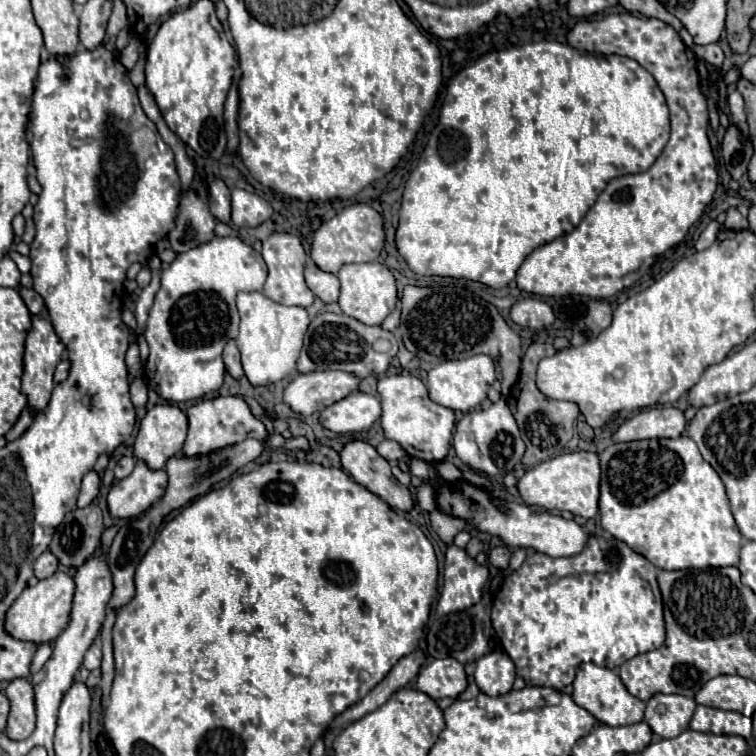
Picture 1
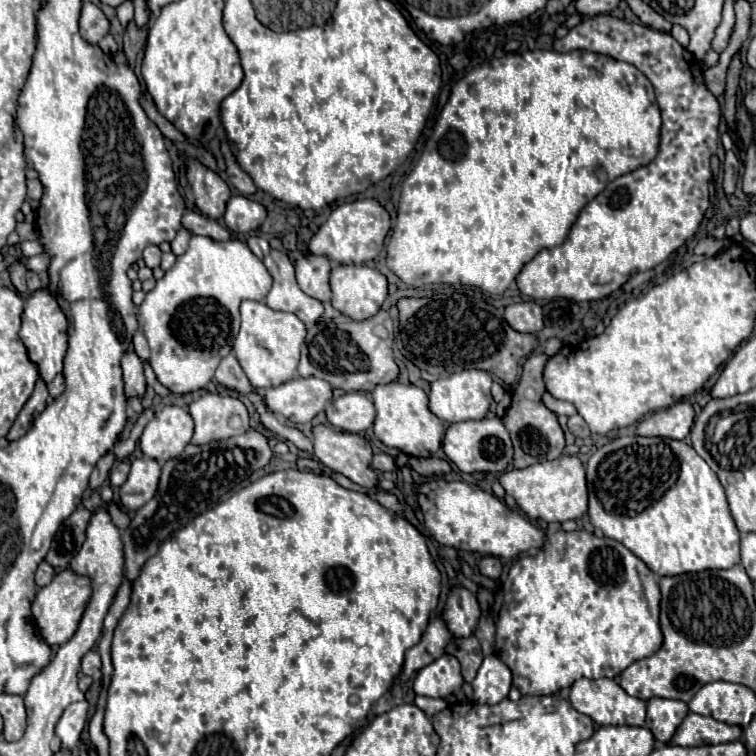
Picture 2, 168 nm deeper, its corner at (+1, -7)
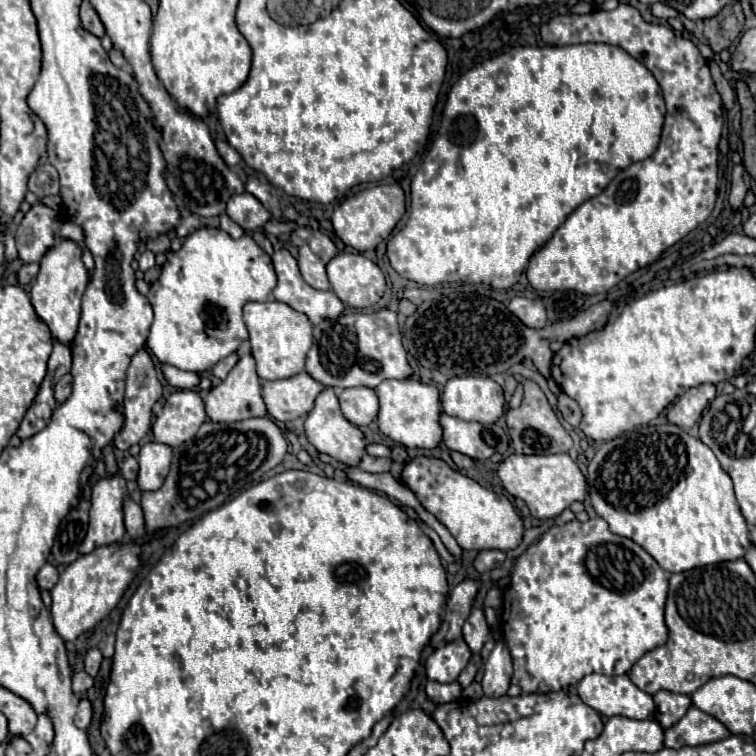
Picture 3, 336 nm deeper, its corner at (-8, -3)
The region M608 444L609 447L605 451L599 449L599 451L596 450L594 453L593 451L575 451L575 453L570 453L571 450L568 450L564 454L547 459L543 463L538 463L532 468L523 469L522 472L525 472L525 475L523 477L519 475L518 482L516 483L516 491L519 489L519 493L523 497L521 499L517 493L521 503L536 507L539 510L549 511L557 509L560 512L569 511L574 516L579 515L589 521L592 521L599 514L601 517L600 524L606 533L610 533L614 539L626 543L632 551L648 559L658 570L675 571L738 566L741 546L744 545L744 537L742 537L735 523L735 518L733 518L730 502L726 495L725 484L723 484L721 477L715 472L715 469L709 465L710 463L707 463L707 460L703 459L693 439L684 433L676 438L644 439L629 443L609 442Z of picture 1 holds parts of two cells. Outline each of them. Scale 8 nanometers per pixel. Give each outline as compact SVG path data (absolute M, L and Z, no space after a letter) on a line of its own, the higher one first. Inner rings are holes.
M684 433L676 438L644 439L629 443L609 442L608 444L609 447L605 451L599 449L598 454L601 466L599 516L601 517L600 524L606 533L610 533L614 539L626 543L632 551L648 559L658 570L675 571L738 566L741 546L744 545L744 537L742 537L735 523L735 518L733 518L730 502L726 495L725 484L723 484L715 469L709 465L710 463L703 459L693 439Z
M575 451L547 459L532 468L523 469L523 477L519 475L516 491L521 503L533 506L539 510L569 511L574 516L579 515L592 521L599 514L599 499L601 486L601 466L598 457L599 451Z

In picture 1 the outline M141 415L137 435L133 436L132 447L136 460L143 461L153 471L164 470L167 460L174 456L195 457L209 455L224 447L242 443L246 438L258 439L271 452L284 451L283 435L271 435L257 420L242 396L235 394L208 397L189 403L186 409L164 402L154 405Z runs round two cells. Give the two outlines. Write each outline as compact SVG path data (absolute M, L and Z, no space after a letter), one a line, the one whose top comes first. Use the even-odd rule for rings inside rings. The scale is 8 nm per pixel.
M235 394L208 397L198 402L189 403L185 409L188 418L188 433L185 438L180 456L195 457L209 455L224 447L230 447L242 443L246 438L258 439L264 443L271 452L284 451L285 438L283 435L271 435L265 430L266 427L257 420L247 402L242 396Z
M164 402L154 405L141 415L137 435L133 436L132 447L136 460L143 461L153 471L164 470L167 460L181 454L188 433L188 418L185 409Z

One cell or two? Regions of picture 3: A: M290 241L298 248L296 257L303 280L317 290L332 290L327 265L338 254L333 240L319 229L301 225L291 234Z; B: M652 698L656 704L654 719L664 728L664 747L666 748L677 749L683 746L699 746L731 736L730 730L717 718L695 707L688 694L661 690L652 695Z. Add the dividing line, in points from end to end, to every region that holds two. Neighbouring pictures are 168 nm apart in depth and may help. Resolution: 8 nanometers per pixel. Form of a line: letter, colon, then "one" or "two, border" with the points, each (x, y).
A: one
B: two, border (692, 704), (675, 723), (664, 730)

